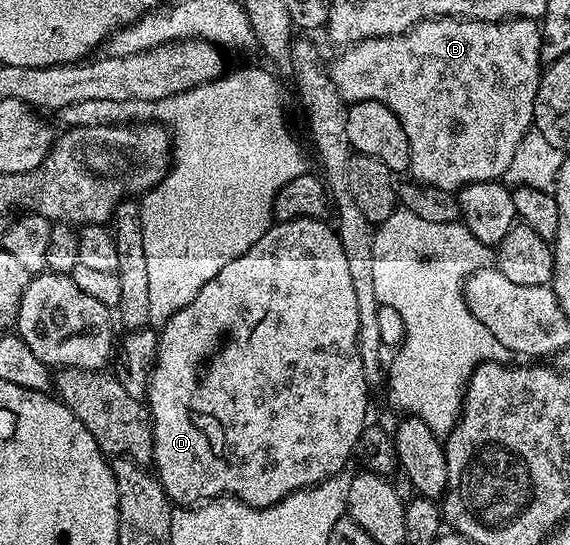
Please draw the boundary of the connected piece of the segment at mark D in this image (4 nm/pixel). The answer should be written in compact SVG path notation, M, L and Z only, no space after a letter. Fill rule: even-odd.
M311 218L288 220L282 224L274 223L266 230L265 236L259 238L259 242L255 242L255 246L251 246L251 250L247 250L247 254L227 262L227 266L223 266L223 270L219 270L219 274L215 274L215 278L211 278L211 282L207 282L207 286L203 286L203 290L199 290L199 294L195 294L195 302L191 302L186 308L176 312L165 324L165 327L160 329L157 337L157 364L154 366L149 379L149 394L147 397L147 407L153 425L153 459L151 464L155 469L157 479L161 481L163 490L168 494L174 505L196 506L204 504L207 500L216 500L219 496L234 496L236 500L242 500L243 503L249 504L252 508L270 508L272 504L278 504L283 498L287 498L291 492L298 492L300 488L312 488L315 484L322 484L324 480L334 479L338 475L336 472L343 471L345 463L352 456L355 456L358 451L361 435L365 433L367 427L365 415L369 412L371 385L368 378L365 377L363 362L359 358L359 346L357 345L357 339L359 338L359 306L355 303L355 290L351 287L347 254L343 254L341 239L335 235L334 229L330 225L328 228L325 223L324 219L312 220Z

